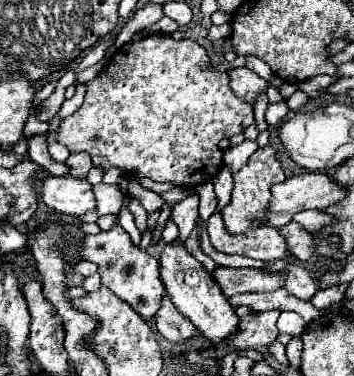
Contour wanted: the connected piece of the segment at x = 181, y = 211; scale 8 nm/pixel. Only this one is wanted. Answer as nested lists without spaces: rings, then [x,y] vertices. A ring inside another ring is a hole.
[[[193,193],[187,199],[179,201],[177,205],[173,205],[173,221],[179,227],[179,241],[185,241],[189,237],[189,233],[195,227],[195,219],[199,217],[197,213],[199,207],[199,197]]]

